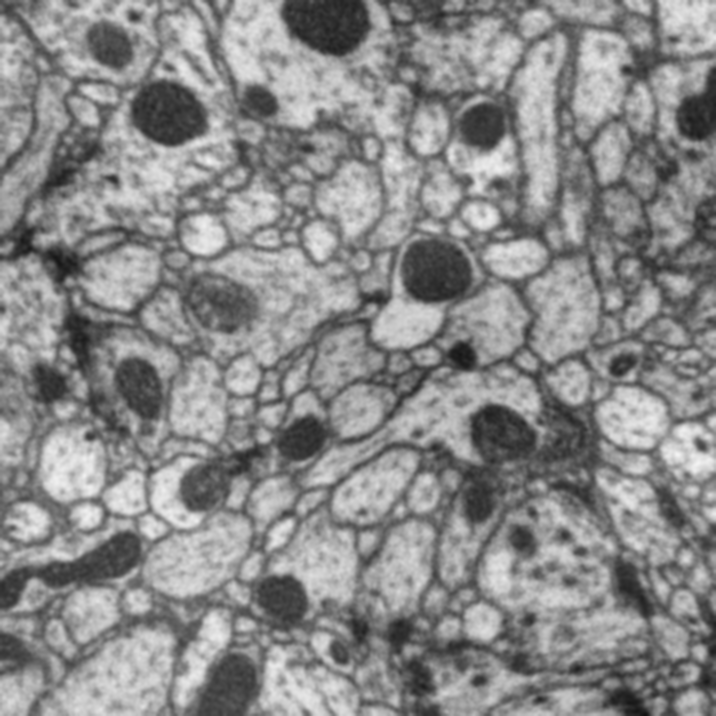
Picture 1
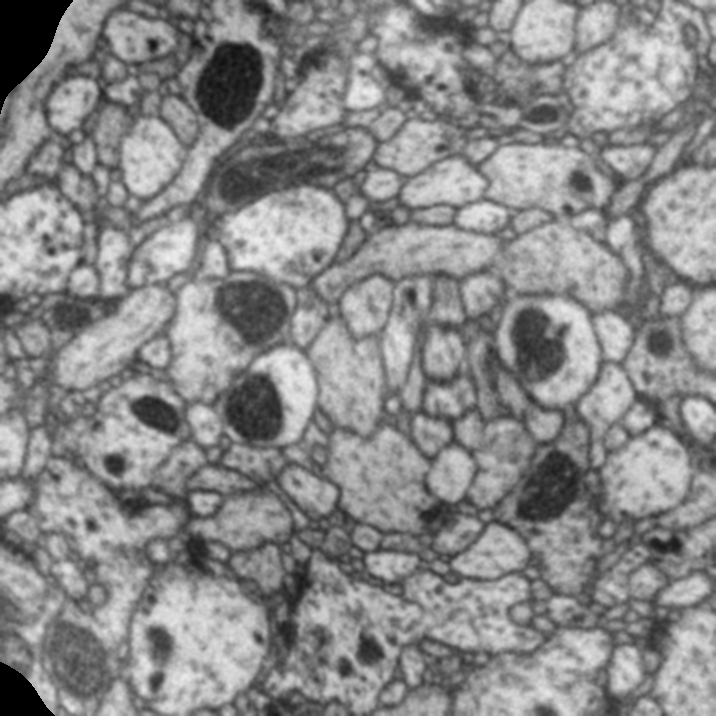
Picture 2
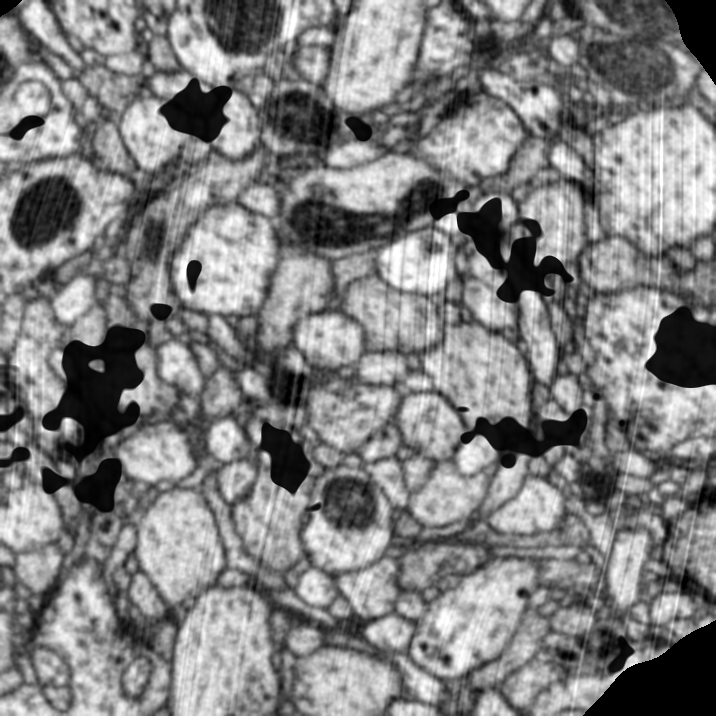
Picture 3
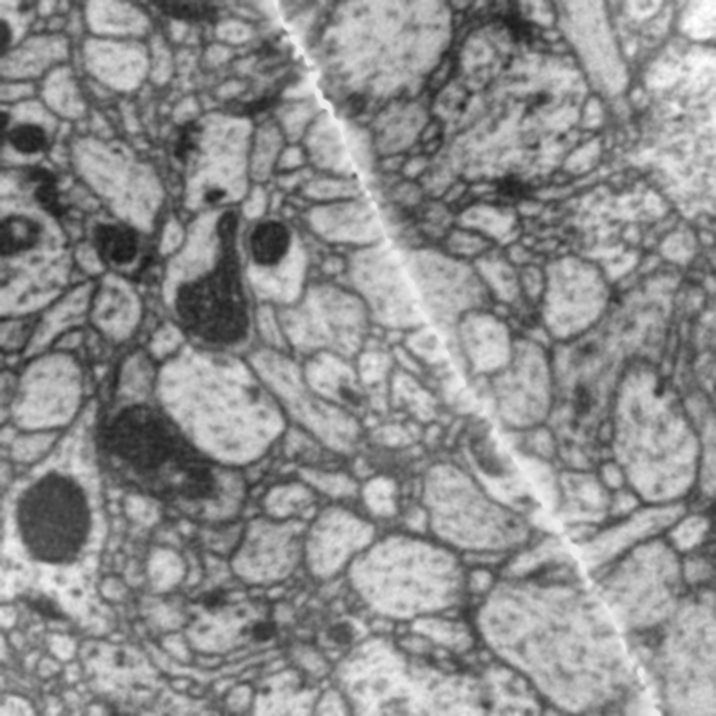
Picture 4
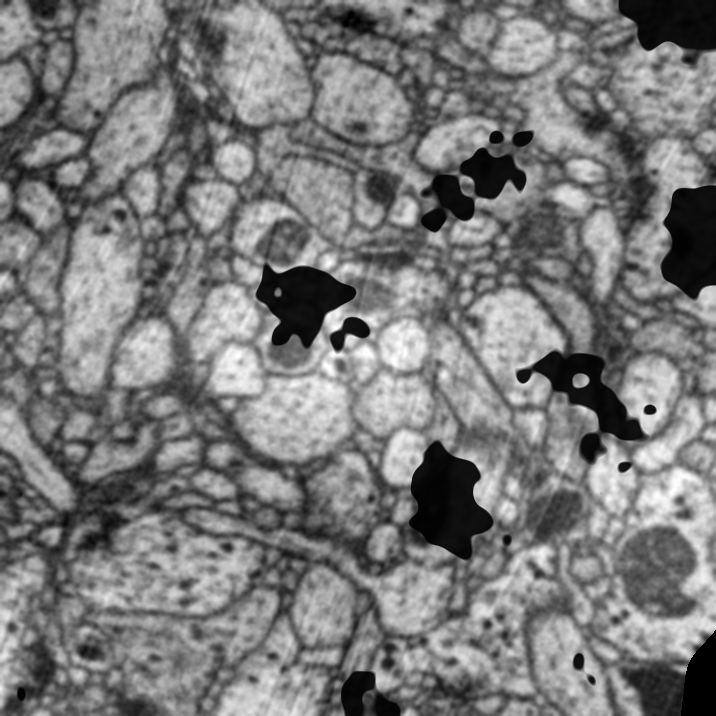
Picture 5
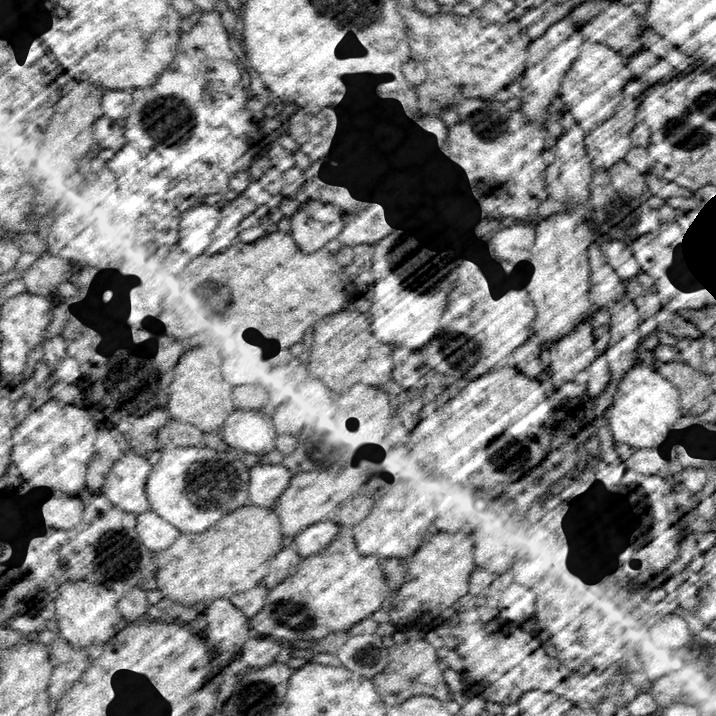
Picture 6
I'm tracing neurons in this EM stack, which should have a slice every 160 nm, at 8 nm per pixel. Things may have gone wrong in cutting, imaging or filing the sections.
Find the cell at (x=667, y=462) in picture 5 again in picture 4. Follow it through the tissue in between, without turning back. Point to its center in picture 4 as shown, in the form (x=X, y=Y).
(x=70, y=312)

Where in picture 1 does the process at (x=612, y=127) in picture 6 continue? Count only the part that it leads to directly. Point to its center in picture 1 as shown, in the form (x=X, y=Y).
(x=608, y=153)

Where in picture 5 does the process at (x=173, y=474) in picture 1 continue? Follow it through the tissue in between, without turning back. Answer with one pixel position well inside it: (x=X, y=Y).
(x=276, y=236)

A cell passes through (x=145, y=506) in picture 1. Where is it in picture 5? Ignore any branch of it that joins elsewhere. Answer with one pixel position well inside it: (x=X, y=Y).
(x=209, y=205)

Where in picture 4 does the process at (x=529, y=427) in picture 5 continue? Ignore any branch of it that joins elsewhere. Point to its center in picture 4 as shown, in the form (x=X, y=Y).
(x=165, y=340)

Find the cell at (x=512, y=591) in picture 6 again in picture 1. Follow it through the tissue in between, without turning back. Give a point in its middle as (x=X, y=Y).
(x=482, y=626)

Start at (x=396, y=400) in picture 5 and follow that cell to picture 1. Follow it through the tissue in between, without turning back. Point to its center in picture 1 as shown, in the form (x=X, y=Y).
(x=343, y=359)

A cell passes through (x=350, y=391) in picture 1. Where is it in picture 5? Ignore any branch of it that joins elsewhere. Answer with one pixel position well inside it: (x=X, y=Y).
(x=405, y=345)

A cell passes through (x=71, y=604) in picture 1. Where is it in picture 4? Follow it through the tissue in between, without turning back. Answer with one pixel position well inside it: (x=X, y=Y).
(x=643, y=591)

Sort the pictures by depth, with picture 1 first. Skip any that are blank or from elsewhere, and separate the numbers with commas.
1, 6, 2, 4, 3, 5

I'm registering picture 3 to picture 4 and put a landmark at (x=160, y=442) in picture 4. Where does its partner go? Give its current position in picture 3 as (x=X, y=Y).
(x=162, y=245)

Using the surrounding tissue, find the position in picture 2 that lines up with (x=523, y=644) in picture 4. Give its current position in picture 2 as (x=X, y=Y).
(x=684, y=200)

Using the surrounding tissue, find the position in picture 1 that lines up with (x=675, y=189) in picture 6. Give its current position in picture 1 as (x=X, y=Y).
(x=693, y=196)

